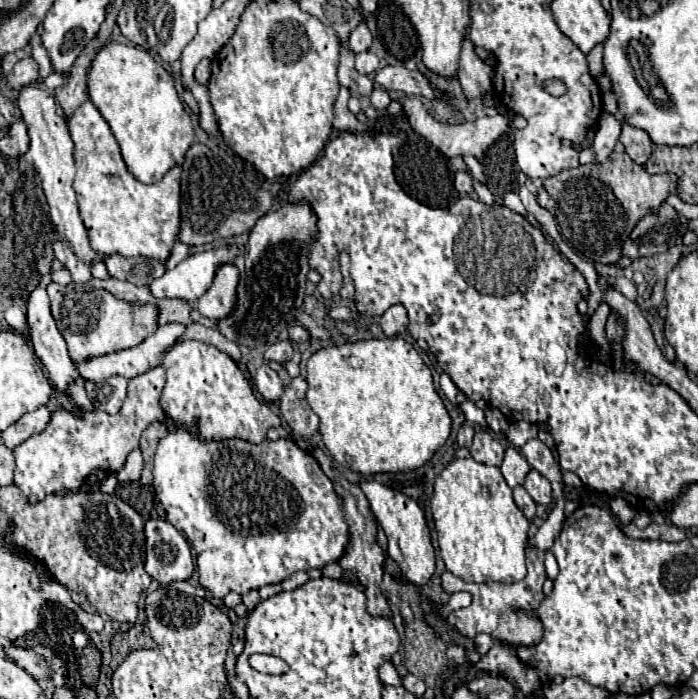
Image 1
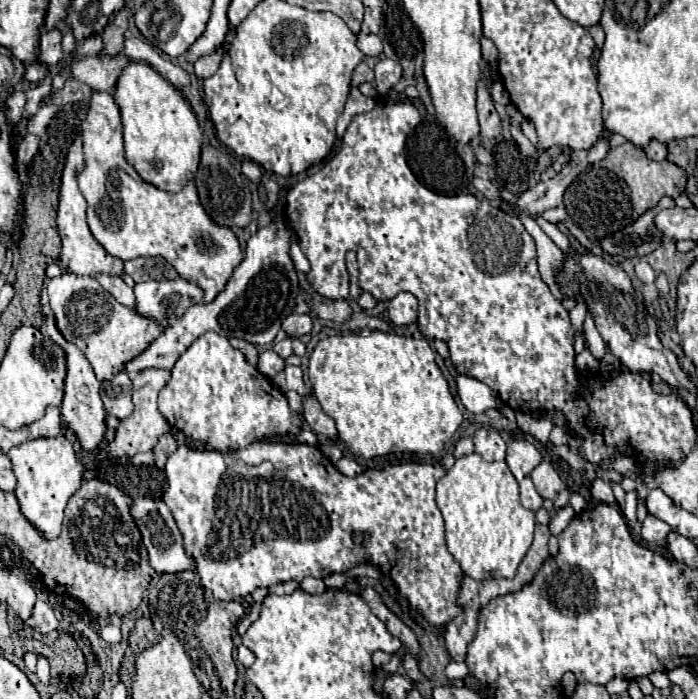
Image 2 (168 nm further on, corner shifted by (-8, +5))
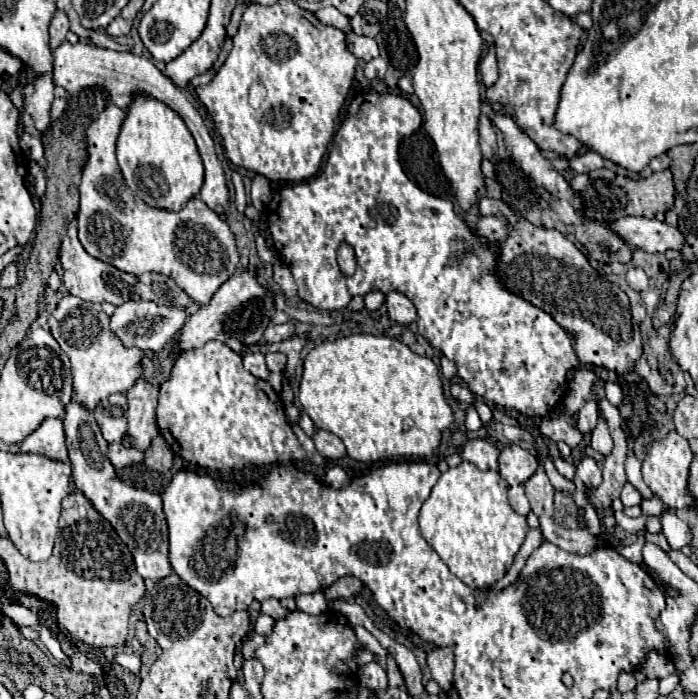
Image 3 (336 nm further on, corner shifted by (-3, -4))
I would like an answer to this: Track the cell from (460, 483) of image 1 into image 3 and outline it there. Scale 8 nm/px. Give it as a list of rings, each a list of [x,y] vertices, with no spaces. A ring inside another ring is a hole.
[[[462,461],[458,467],[450,467],[440,475],[434,485],[430,497],[424,501],[420,509],[420,531],[430,547],[440,555],[440,559],[448,565],[448,569],[464,581],[472,589],[488,589],[492,587],[504,573],[510,569],[520,545],[524,543],[528,531],[526,517],[518,515],[508,503],[508,485],[500,477],[498,471],[480,471],[476,465]]]

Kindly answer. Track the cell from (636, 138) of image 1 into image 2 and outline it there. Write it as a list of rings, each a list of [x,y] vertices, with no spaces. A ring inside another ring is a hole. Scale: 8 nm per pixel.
[[[653,140],[647,148],[645,148],[645,154],[651,158],[651,160],[665,160],[667,158],[667,146]]]

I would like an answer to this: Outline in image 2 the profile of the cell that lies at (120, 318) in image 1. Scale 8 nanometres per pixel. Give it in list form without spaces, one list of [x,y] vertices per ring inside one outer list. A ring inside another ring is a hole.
[[[69,272],[61,274],[47,284],[47,290],[59,332],[85,354],[97,380],[101,382],[119,374],[129,360],[147,350],[147,346],[161,334],[157,324],[119,304],[97,280],[89,276],[73,276]]]

